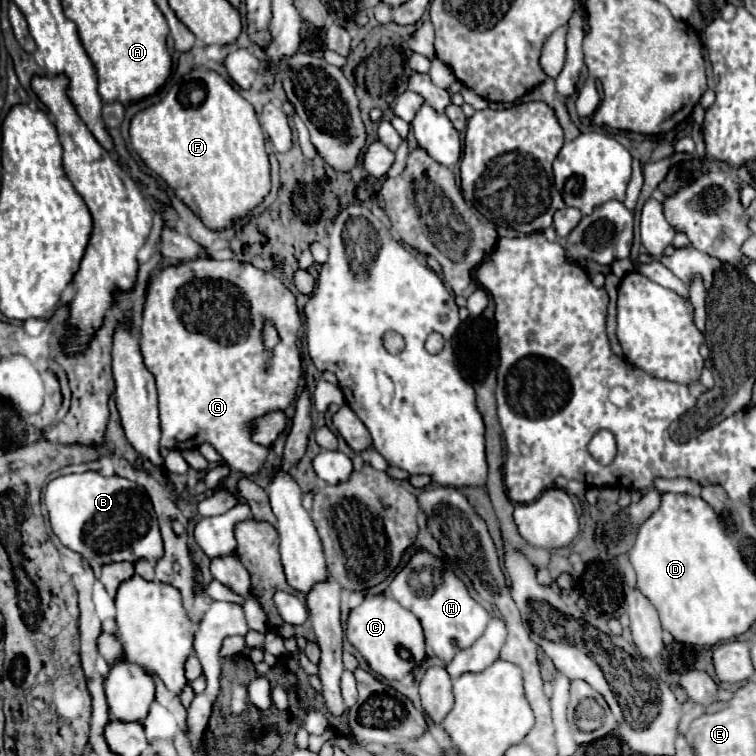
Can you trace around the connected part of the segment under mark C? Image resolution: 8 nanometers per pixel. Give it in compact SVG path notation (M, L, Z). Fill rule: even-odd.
M385 594L365 596L363 604L351 610L347 620L347 640L367 660L369 668L385 680L401 680L405 674L409 674L415 666L419 666L425 660L425 640L421 622L413 612L409 612L397 600ZM401 648L409 650L413 660L403 660L399 656Z

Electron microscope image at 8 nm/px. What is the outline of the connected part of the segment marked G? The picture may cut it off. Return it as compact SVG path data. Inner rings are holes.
M191 260L191 262L183 262L177 266L167 266L161 270L161 274L157 278L151 280L149 290L147 290L147 302L143 308L143 326L141 326L141 352L143 352L143 362L147 366L147 370L155 376L157 382L157 390L159 390L159 414L161 414L161 446L169 448L169 450L191 450L201 446L203 442L209 442L221 456L223 462L227 462L231 468L235 468L237 472L245 474L245 476L257 476L259 470L265 464L265 458L269 454L269 450L261 444L255 444L251 440L251 426L255 422L255 418L261 418L269 412L277 412L277 410L285 410L289 408L297 394L299 394L299 378L301 378L301 354L297 348L297 332L301 326L301 316L297 312L295 306L295 296L271 274L265 270L259 270L251 264L239 262L239 260ZM177 300L185 300L185 310L187 310L187 326L183 322L183 316L179 314L175 302ZM265 322L271 322L277 328L279 334L279 344L269 350L263 344L263 326Z

